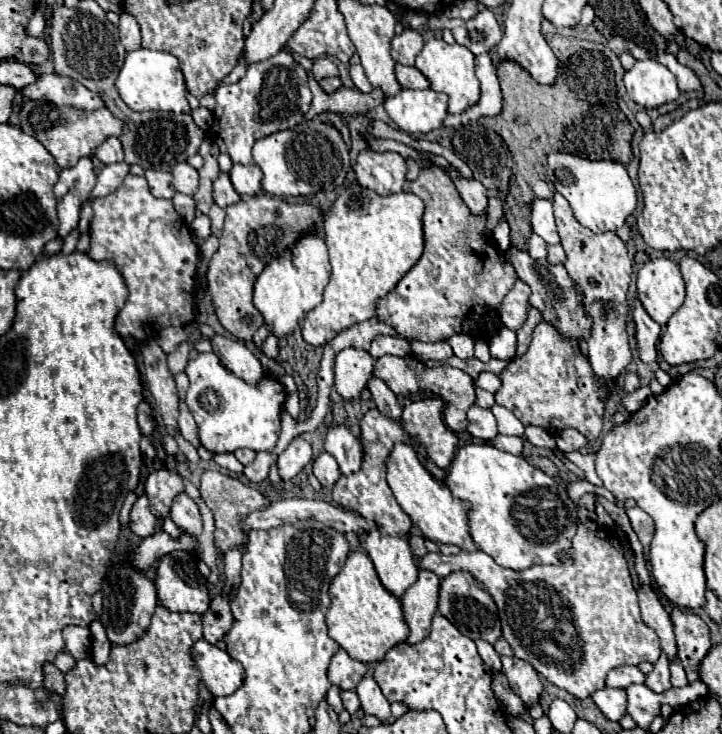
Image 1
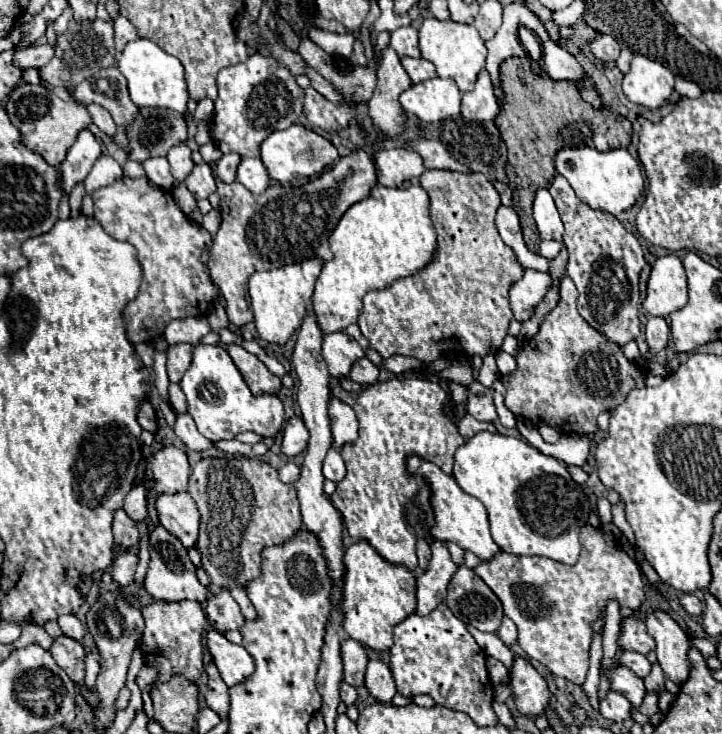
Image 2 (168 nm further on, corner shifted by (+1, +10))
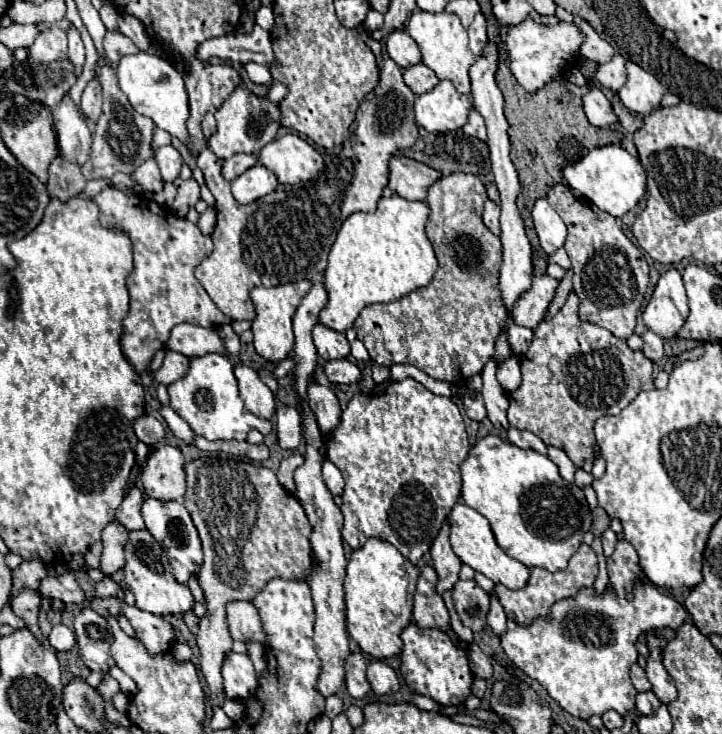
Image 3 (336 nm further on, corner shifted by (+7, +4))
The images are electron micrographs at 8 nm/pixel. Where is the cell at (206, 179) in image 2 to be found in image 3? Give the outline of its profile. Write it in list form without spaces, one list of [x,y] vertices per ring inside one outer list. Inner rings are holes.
[[[177,178],[175,182],[175,188],[177,188],[177,198],[175,198],[175,202],[171,204],[171,210],[177,214],[177,216],[185,216],[187,214],[187,210],[191,208],[191,206],[195,206],[195,202],[201,198],[199,196],[199,184],[195,182],[195,178],[191,178],[191,180],[181,180],[181,178]]]

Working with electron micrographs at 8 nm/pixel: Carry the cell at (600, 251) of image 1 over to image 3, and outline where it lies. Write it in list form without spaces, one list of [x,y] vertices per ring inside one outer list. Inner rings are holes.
[[[557,184],[547,194],[549,204],[565,220],[569,236],[565,250],[573,264],[573,290],[579,296],[581,320],[607,328],[617,338],[629,338],[635,330],[637,310],[643,304],[649,286],[649,264],[643,252],[623,234],[615,218],[599,210],[569,184]]]

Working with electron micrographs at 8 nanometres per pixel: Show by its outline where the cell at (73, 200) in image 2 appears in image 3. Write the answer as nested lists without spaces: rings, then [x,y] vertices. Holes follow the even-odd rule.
[[[103,60],[97,62],[99,66],[99,82],[103,86],[103,118],[97,120],[97,128],[93,134],[93,150],[91,150],[91,158],[87,160],[87,164],[83,166],[83,176],[87,180],[93,178],[111,178],[115,172],[127,172],[133,174],[137,166],[141,166],[145,160],[153,158],[153,148],[151,148],[151,140],[153,140],[153,130],[155,130],[155,122],[147,116],[141,116],[139,112],[135,112],[127,100],[127,96],[121,92],[121,88],[117,86],[117,72],[115,66],[107,66]]]

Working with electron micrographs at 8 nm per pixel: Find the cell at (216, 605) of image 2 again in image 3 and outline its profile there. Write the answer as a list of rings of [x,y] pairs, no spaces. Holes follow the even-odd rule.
[[[231,602],[227,604],[229,632],[233,640],[259,642],[267,646],[263,622],[259,620],[259,610],[251,602]]]

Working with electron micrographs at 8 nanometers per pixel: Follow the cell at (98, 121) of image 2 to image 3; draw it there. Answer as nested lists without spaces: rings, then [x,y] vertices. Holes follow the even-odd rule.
[[[93,76],[81,94],[81,112],[87,118],[97,122],[101,116],[101,104],[103,104],[103,96],[101,96],[101,88],[99,88],[99,80],[97,80],[97,76]]]

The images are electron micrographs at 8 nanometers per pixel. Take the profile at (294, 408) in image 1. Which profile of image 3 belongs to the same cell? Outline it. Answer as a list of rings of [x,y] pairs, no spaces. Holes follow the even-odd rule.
[[[281,406],[275,412],[277,416],[277,436],[279,446],[287,450],[297,450],[301,442],[301,416],[295,406]]]

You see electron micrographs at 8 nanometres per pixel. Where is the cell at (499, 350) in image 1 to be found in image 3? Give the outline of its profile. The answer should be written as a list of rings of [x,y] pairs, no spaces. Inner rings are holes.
[[[511,324],[509,326],[509,340],[511,340],[511,348],[513,348],[515,356],[523,356],[523,352],[527,352],[527,348],[533,340],[533,330],[529,330],[525,326]]]

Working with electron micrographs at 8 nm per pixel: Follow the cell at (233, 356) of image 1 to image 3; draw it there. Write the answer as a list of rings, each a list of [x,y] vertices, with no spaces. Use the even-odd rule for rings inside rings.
[[[237,364],[235,376],[239,380],[239,392],[241,392],[241,400],[245,402],[245,408],[259,418],[271,420],[275,414],[273,392],[259,380],[257,372],[249,366]]]

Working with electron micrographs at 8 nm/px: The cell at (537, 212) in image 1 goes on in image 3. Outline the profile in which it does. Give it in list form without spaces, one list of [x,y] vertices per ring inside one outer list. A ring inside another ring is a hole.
[[[545,198],[535,202],[533,222],[535,222],[537,236],[541,240],[541,248],[547,254],[555,254],[565,244],[567,226],[563,224],[561,216],[551,208],[551,204],[547,204]]]

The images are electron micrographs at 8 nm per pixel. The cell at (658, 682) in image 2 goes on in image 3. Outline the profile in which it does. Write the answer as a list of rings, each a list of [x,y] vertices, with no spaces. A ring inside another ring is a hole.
[[[641,692],[641,694],[637,694],[635,708],[637,708],[639,716],[649,716],[649,714],[657,712],[659,706],[661,706],[661,702],[657,700],[657,696],[653,692]]]

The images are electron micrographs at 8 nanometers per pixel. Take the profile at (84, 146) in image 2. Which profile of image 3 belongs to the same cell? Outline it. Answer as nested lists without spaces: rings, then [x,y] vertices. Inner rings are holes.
[[[65,94],[51,112],[55,120],[59,152],[75,164],[85,164],[91,154],[91,132],[87,128],[85,116],[73,104],[69,94]]]

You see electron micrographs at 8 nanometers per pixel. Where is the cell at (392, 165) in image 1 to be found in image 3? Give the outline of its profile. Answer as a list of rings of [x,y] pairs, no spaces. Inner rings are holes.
[[[403,154],[393,156],[389,162],[389,188],[397,192],[405,200],[419,200],[423,202],[427,196],[429,186],[441,178],[441,174],[417,160],[411,160]]]

